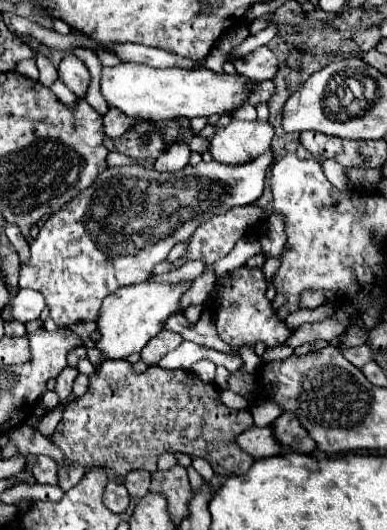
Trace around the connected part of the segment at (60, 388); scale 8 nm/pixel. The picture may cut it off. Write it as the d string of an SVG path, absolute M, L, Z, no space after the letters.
M70 366L62 369L62 373L58 375L58 379L56 379L56 393L58 393L60 401L64 401L72 393L72 383L74 383L76 377L78 377L78 369Z

